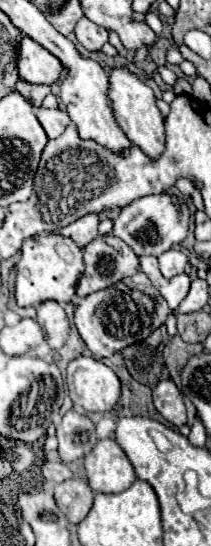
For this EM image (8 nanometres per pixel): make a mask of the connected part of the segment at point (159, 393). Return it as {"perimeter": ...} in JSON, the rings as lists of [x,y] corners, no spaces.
{"perimeter":[[[159,380],[159,384],[153,386],[153,404],[157,412],[173,426],[181,426],[187,422],[187,412],[183,404],[183,396],[173,384],[173,380]]]}

